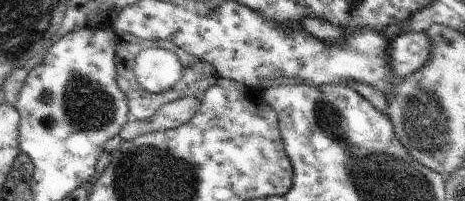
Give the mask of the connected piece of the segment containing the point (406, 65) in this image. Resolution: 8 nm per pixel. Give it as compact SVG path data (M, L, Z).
M427 31L399 35L390 43L390 67L394 69L394 77L402 78L416 69L424 67L430 61L430 39Z

